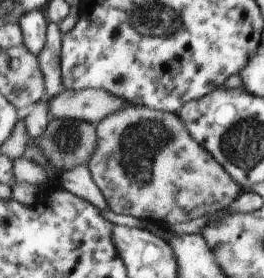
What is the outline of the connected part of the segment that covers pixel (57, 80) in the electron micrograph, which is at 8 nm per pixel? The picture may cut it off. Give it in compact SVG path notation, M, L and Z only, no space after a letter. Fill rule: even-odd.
M52 22L46 29L46 45L37 60L45 81L45 95L51 99L63 91L61 86L60 54L62 35L57 24Z

